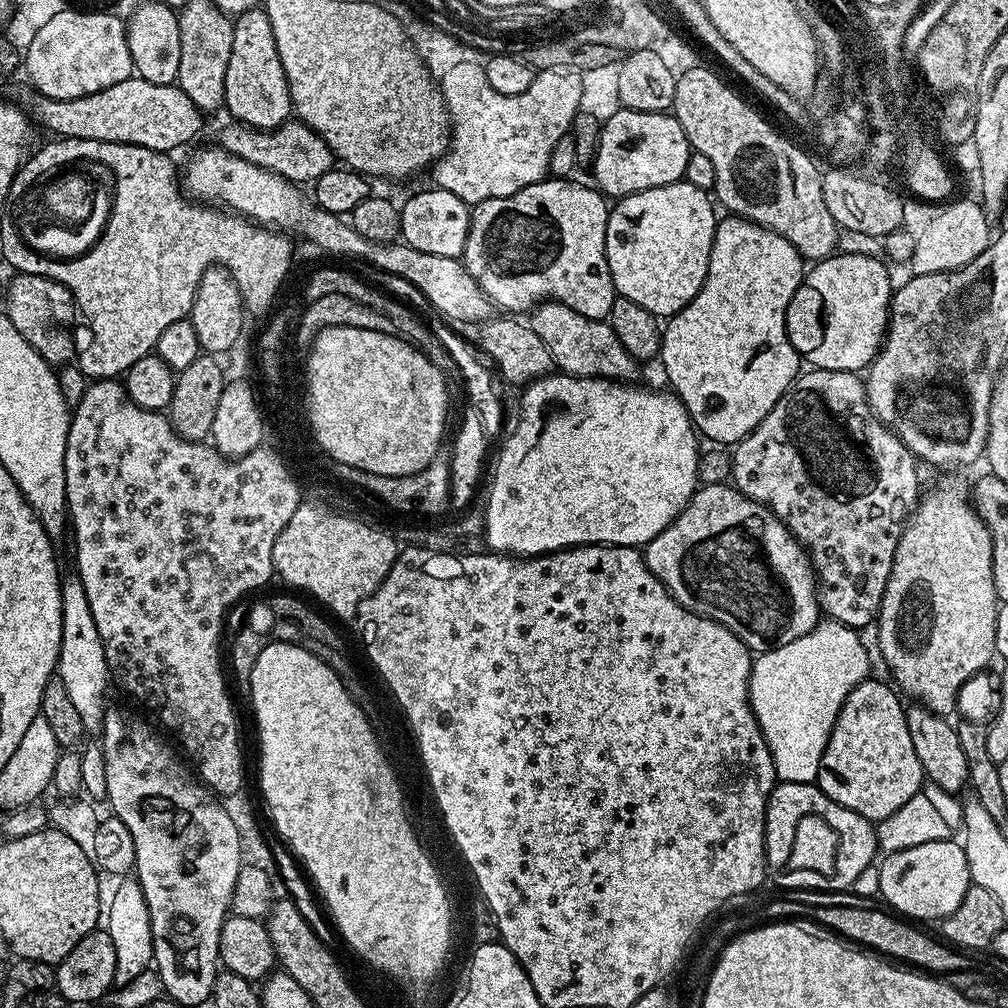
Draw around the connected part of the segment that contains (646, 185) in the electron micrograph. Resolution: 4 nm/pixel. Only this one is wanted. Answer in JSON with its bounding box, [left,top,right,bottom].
[590,107,693,198]

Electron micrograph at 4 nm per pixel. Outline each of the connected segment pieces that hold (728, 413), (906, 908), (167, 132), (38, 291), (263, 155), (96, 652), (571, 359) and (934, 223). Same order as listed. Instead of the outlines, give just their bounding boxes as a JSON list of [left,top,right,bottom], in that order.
[[658,214,806,446],[878,838,972,922],[22,74,205,154],[6,272,78,366],[218,118,334,186],[56,575,110,733],[530,300,638,382],[908,198,992,275]]

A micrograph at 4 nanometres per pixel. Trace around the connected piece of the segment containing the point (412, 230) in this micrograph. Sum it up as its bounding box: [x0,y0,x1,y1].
[400,186,472,258]

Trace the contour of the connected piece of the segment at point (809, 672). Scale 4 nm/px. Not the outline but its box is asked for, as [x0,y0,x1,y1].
[748,618,869,784]

